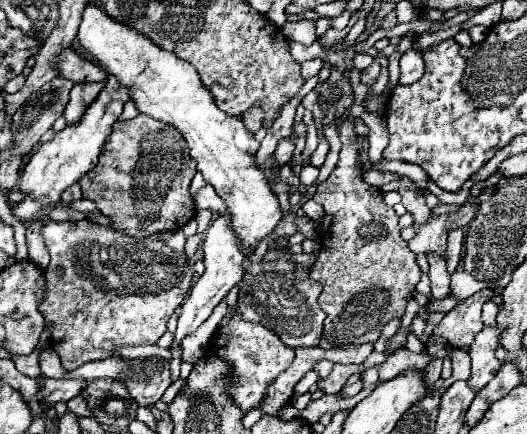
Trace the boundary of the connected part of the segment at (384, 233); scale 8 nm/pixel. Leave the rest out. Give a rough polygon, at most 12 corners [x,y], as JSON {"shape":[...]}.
{"shape":[[354,119],[324,207],[324,339],[376,341],[420,267],[398,215],[362,179]]}

